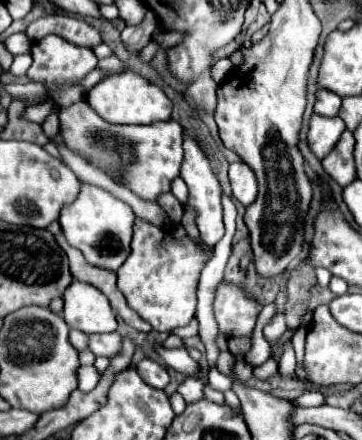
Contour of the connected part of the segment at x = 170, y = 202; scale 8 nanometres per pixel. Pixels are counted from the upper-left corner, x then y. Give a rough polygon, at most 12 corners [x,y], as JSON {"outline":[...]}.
{"outline":[[169,191],[155,201],[165,209],[173,223],[181,223],[183,205]]}

